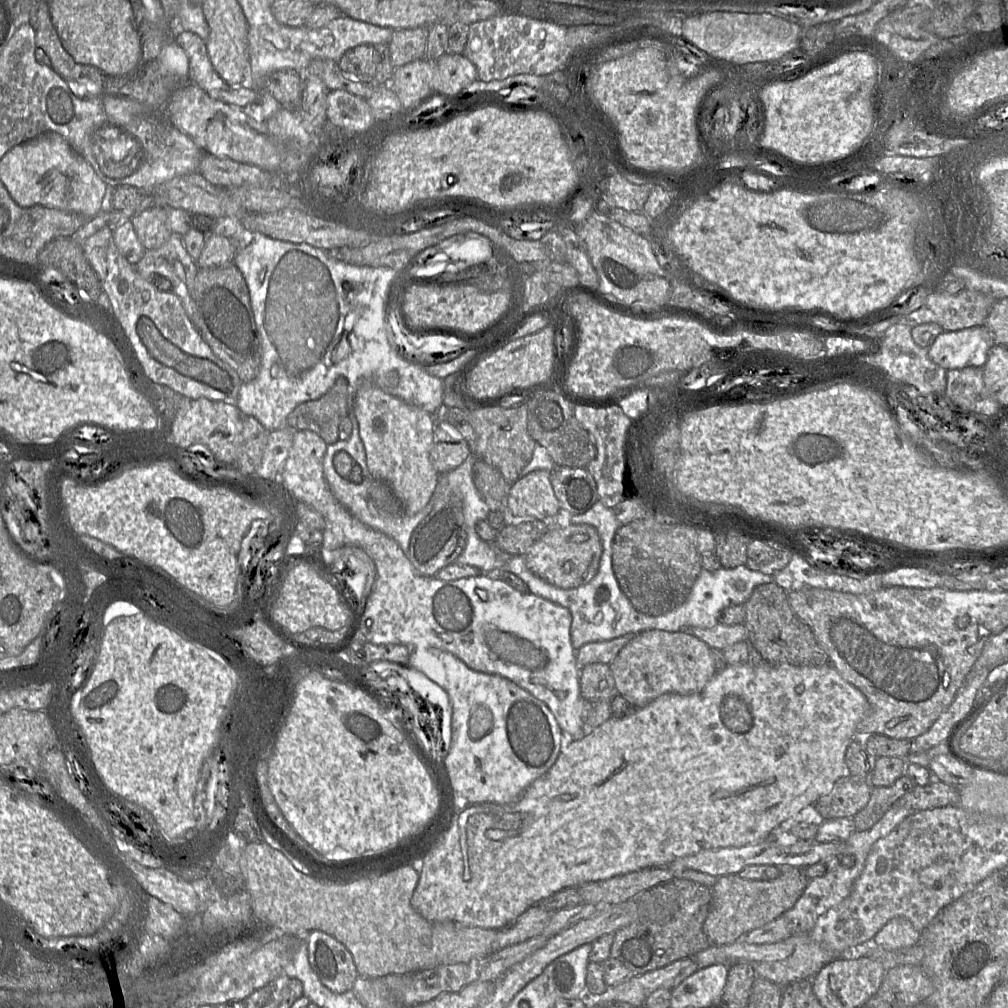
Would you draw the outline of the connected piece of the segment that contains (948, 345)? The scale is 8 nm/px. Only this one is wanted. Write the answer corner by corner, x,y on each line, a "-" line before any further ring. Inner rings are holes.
975,326
942,332
928,348
928,355
934,363
946,370
983,368
993,345
991,331
985,326

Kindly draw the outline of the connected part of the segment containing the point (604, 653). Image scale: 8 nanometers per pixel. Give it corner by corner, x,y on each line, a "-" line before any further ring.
625,634
607,641
591,642
583,645
576,651
576,660
579,668
592,663
610,664
620,650
636,634

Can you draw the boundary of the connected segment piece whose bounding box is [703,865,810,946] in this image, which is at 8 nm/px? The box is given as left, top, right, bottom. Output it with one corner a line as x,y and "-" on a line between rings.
775,865
780,874
774,880
748,880
738,874
718,877
712,887
710,910
703,924
710,946
723,946
735,942
742,934
762,927
794,906
810,879
803,869
791,865

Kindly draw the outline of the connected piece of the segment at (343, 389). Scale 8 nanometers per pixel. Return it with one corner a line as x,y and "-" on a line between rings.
339,377
332,388
317,400
299,404
287,417
287,425
297,430
310,430
318,434
327,445
339,440
339,424
348,416
348,381

